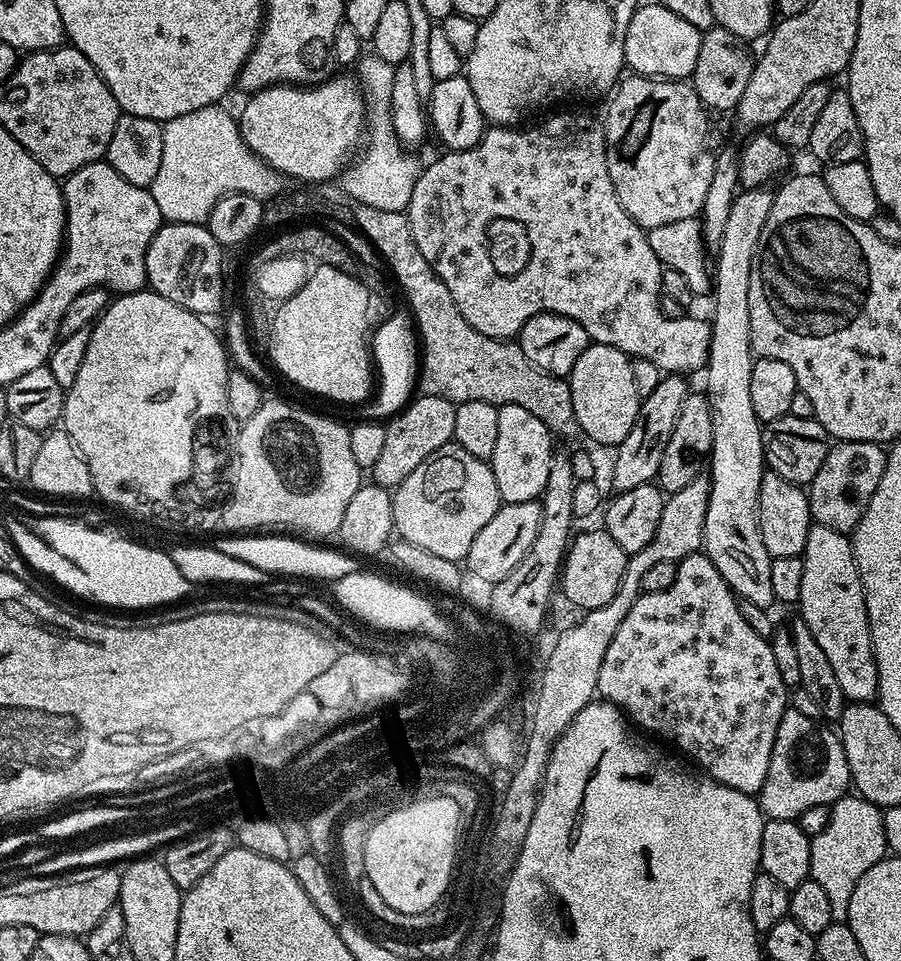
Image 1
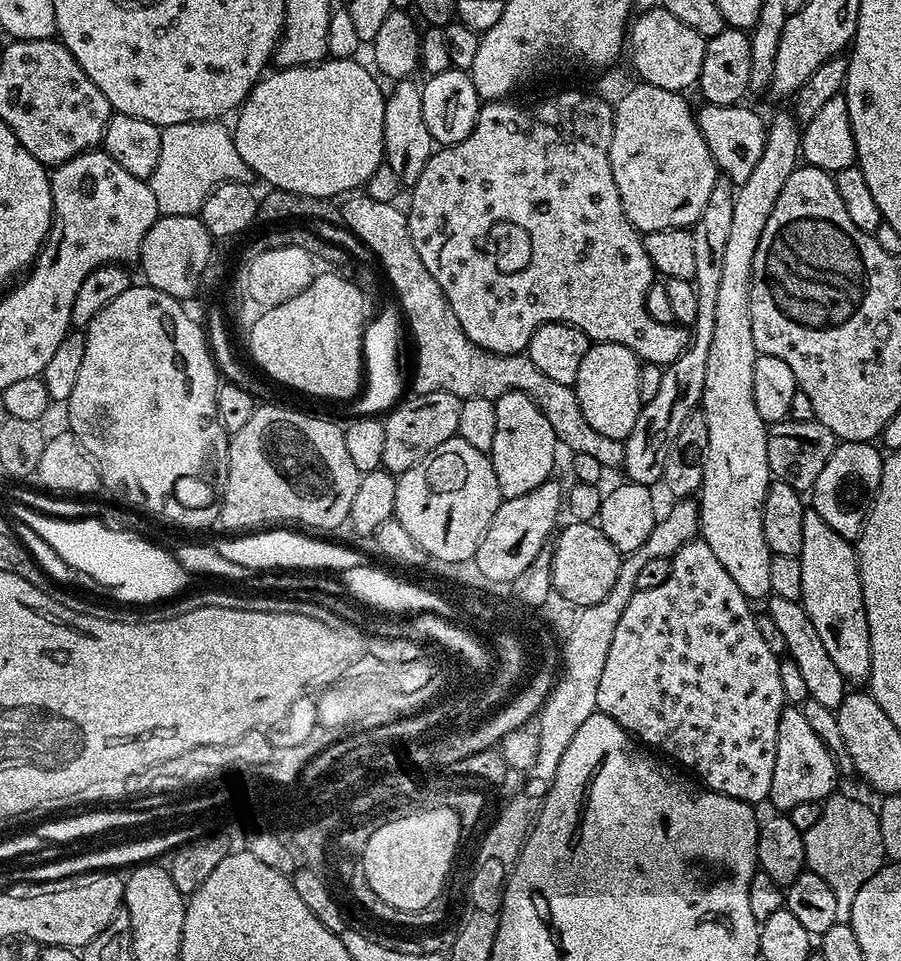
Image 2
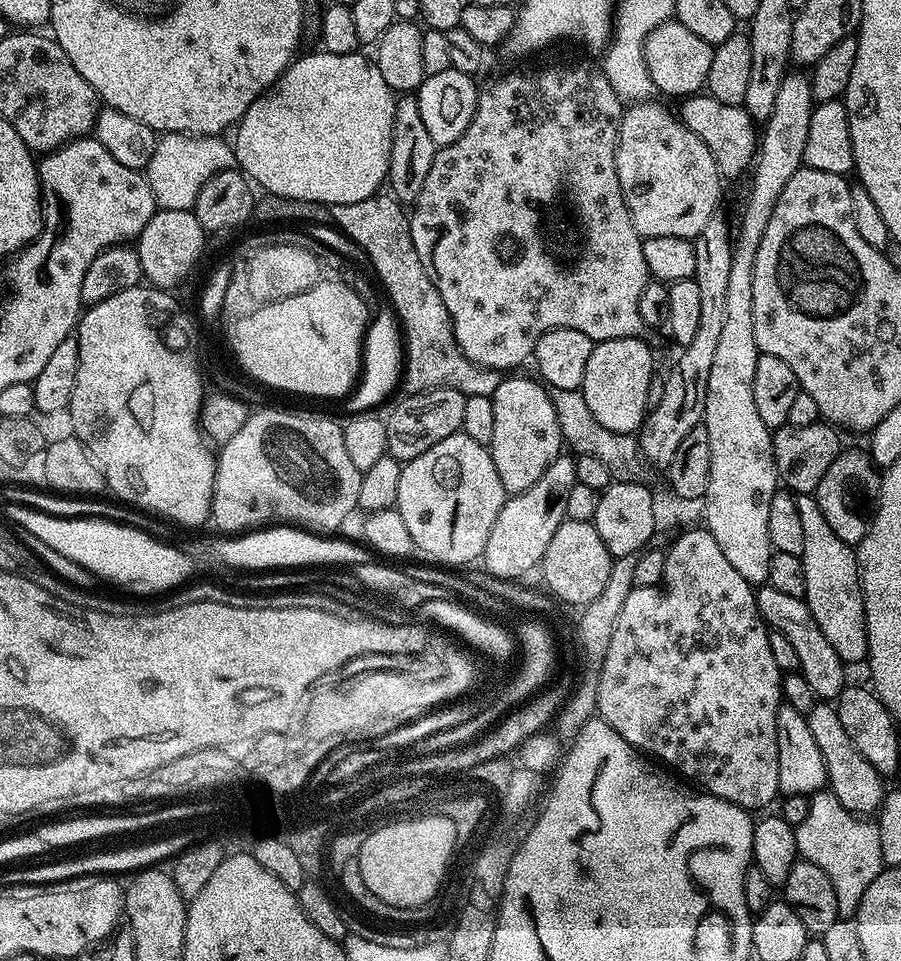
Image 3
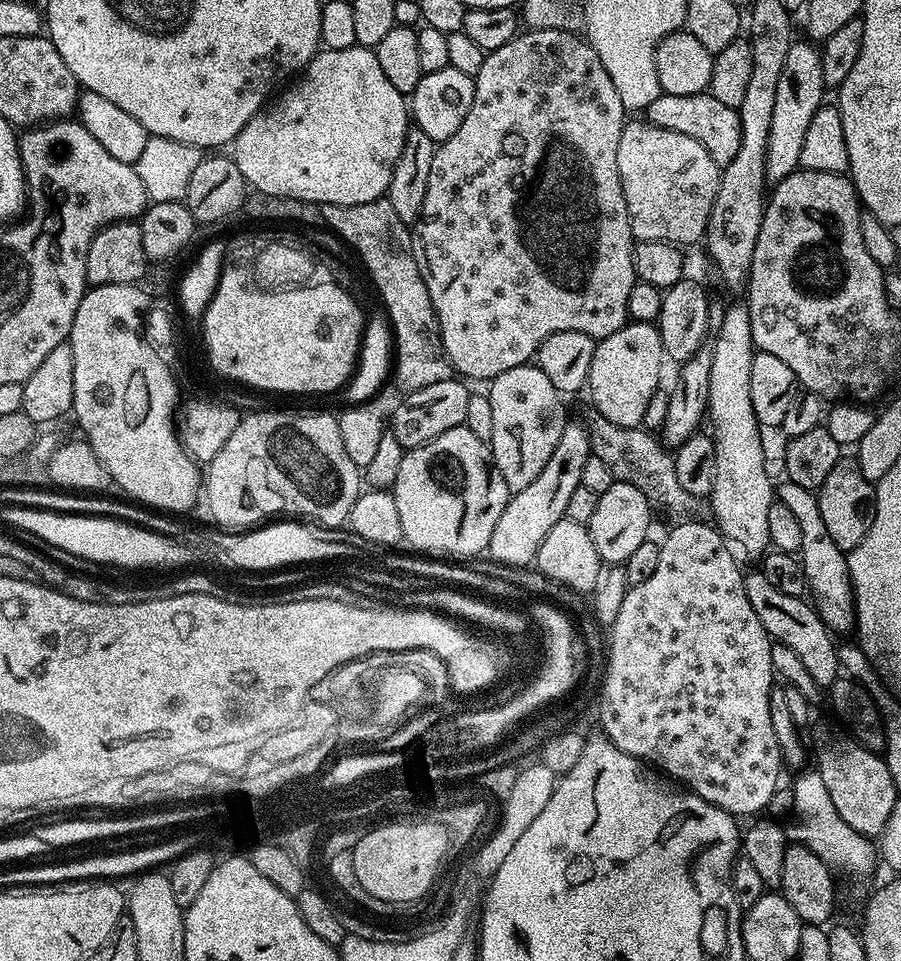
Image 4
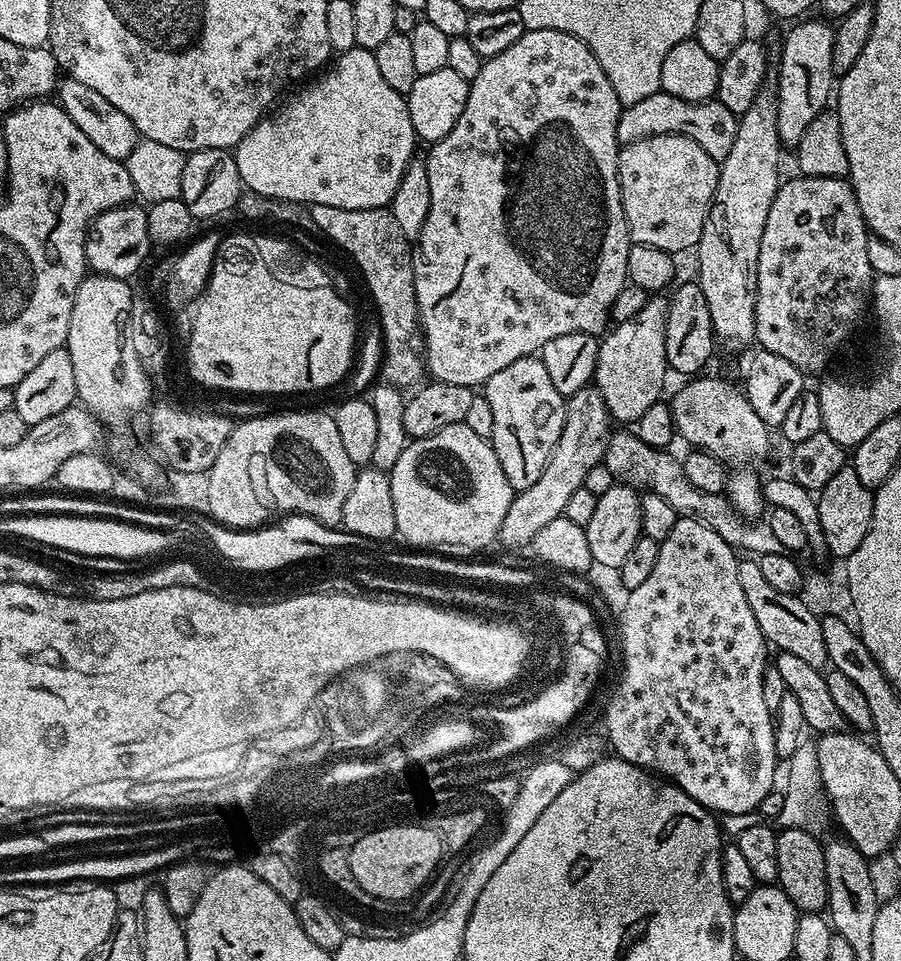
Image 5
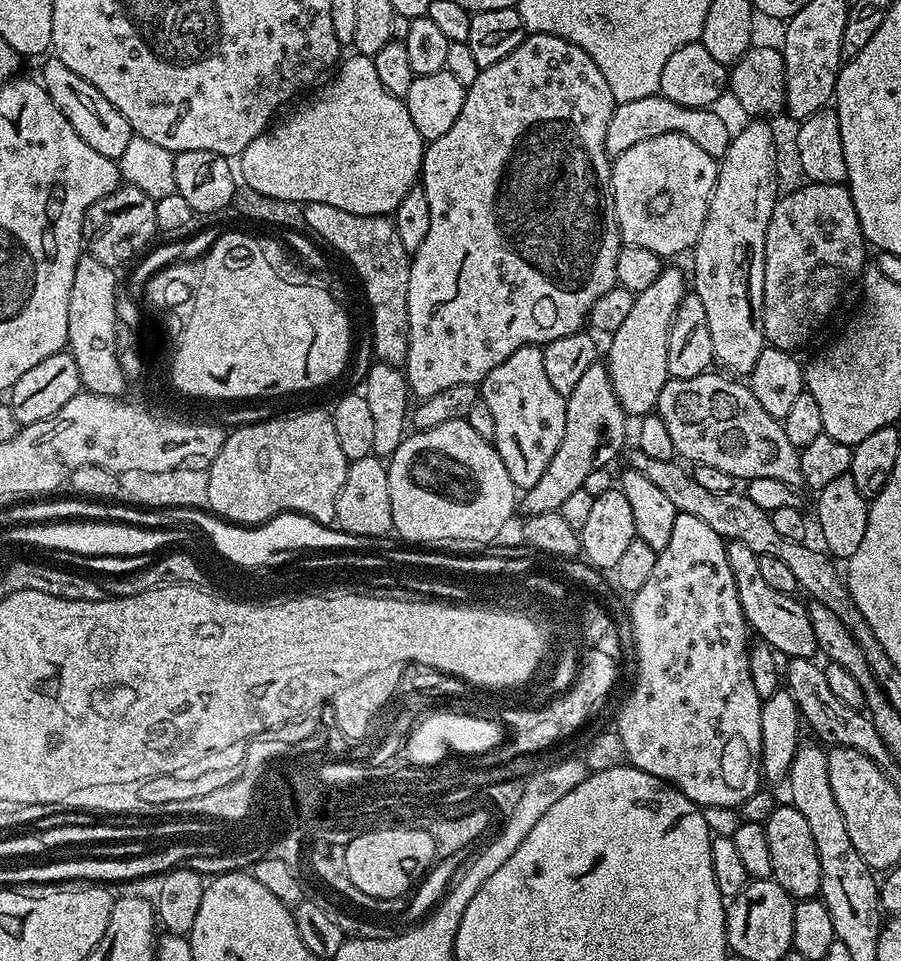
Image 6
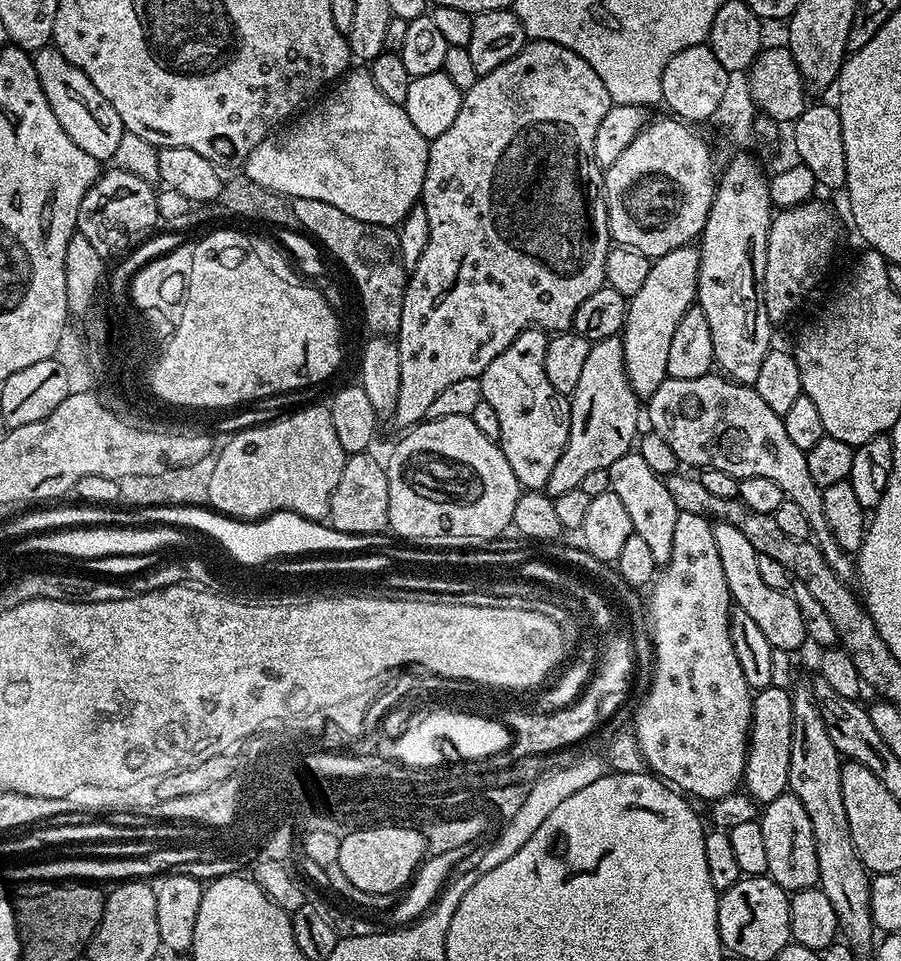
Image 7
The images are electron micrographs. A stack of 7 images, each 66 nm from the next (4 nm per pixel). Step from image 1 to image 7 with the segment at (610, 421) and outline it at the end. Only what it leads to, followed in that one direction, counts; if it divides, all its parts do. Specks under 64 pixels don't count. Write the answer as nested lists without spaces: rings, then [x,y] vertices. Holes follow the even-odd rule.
[[[695,247],[670,250],[670,254],[662,254],[652,260],[650,274],[646,274],[646,282],[627,301],[622,339],[624,341],[624,365],[628,381],[637,396],[647,398],[662,386],[662,382],[668,376],[666,370],[666,358],[670,358],[670,342],[674,338],[674,330],[678,330],[678,322],[682,322],[682,314],[690,310],[696,304],[696,279],[700,269],[700,254]]]

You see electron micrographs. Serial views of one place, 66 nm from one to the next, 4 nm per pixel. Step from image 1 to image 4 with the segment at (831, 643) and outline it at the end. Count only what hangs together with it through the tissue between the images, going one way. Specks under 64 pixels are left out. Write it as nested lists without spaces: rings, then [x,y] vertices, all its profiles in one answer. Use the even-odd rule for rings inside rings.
[[[785,479],[783,483],[781,488],[779,485],[775,489],[774,496],[779,503],[784,504],[793,512],[802,530],[802,546],[798,555],[800,561],[804,563],[808,592],[814,601],[815,610],[829,632],[833,634],[851,633],[856,627],[856,600],[852,596],[848,557],[826,531],[826,521],[822,518],[822,510],[818,510],[817,493],[806,486],[798,486],[798,482],[793,480]]]

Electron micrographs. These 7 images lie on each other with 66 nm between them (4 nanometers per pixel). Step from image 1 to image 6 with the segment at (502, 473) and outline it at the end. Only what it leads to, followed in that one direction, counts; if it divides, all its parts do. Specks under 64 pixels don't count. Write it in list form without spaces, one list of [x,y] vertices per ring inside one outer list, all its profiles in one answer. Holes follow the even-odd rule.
[[[535,344],[514,350],[502,366],[494,366],[478,385],[479,399],[490,406],[494,418],[494,438],[498,454],[517,490],[527,490],[546,474],[562,434],[566,434],[567,399],[550,386],[546,366],[542,366],[542,351]]]

